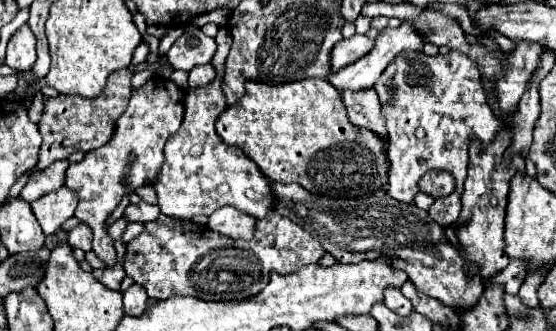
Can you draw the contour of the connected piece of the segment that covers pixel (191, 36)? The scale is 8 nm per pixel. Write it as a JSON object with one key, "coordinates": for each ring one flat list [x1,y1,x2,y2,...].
{"coordinates":[[191,28,183,32,171,50,167,52,167,60,177,70,191,70,197,64,209,64,215,54,215,40,205,36,199,28]]}

